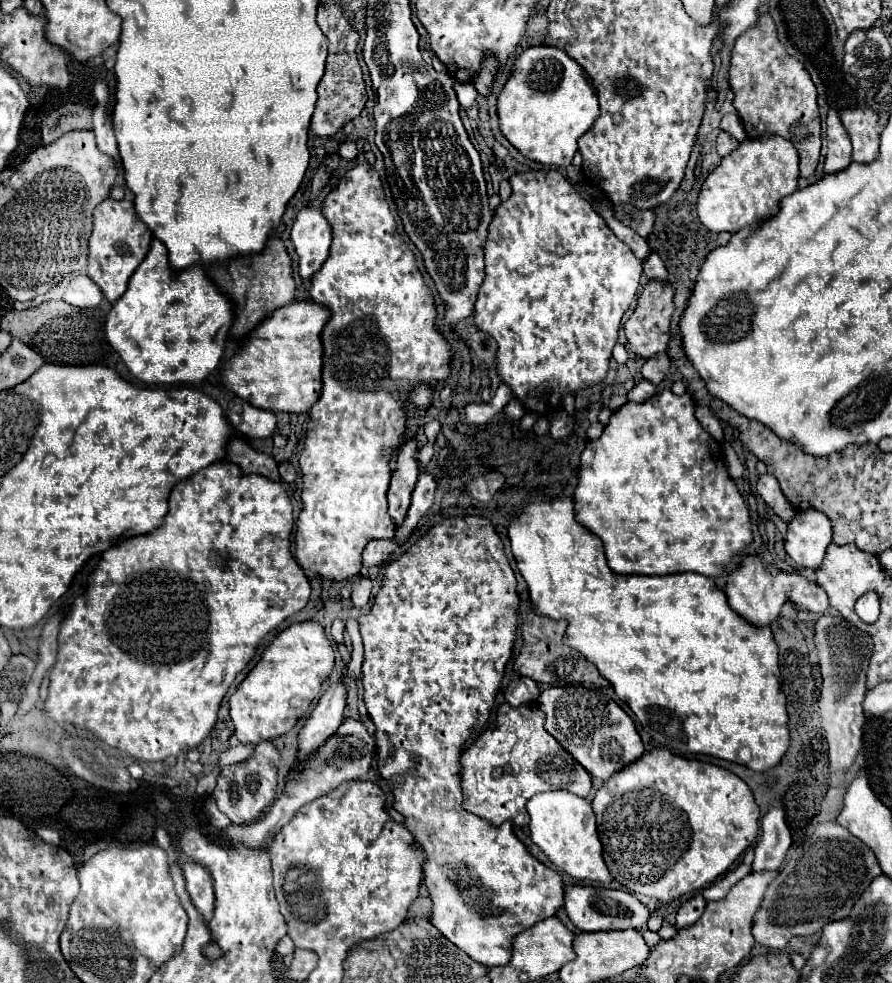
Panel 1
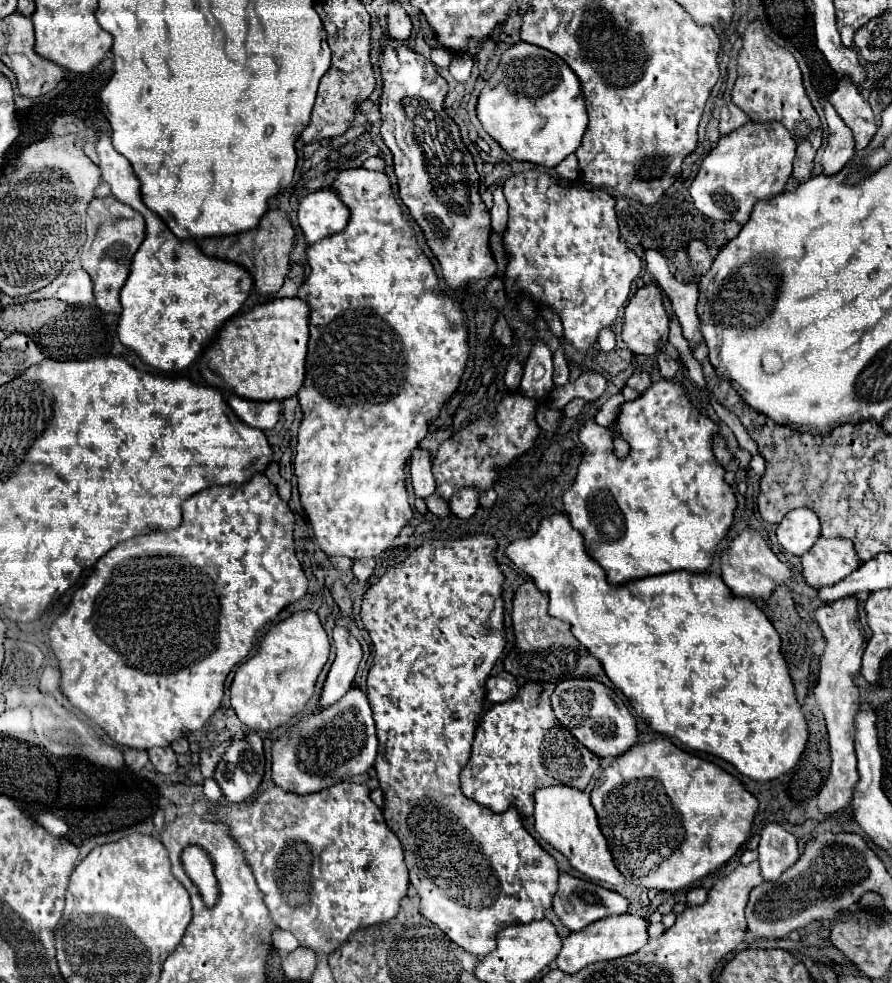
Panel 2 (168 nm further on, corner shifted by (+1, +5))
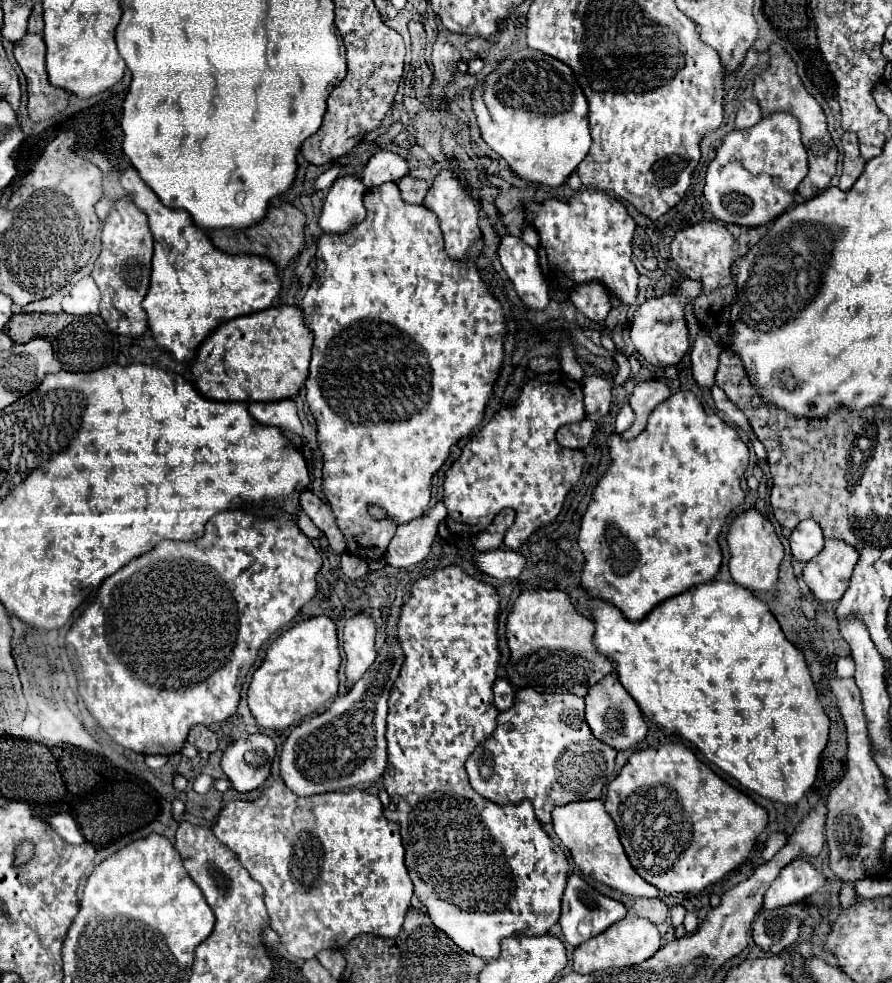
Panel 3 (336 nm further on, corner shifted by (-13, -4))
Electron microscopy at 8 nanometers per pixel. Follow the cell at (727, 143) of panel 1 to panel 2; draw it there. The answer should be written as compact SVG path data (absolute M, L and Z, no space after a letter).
M728 102L724 104L722 108L722 114L720 114L720 134L730 134L732 130L744 126L750 118L734 104L734 102Z

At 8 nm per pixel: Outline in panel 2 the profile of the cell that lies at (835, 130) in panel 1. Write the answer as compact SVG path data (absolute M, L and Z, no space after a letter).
M832 104L824 106L826 112L826 122L828 122L828 146L822 156L822 166L824 174L832 176L844 168L844 164L852 158L854 154L854 138L850 128L842 122L838 112L834 110Z

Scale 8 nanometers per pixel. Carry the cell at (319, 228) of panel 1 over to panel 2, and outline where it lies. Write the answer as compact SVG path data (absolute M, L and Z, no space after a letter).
M322 188L318 192L304 196L298 208L298 224L308 244L314 244L342 230L348 222L348 216L350 210L342 204L334 188Z

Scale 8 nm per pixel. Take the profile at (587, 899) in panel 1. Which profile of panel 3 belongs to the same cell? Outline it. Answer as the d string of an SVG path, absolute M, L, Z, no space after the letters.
M570 875L568 887L566 887L564 897L562 897L562 915L560 915L562 933L564 933L564 939L570 945L578 947L580 943L600 935L602 931L606 931L610 925L624 919L626 915L628 915L628 909L626 909L624 903L614 901L614 899L602 895L602 893L592 891L592 887L580 875Z

